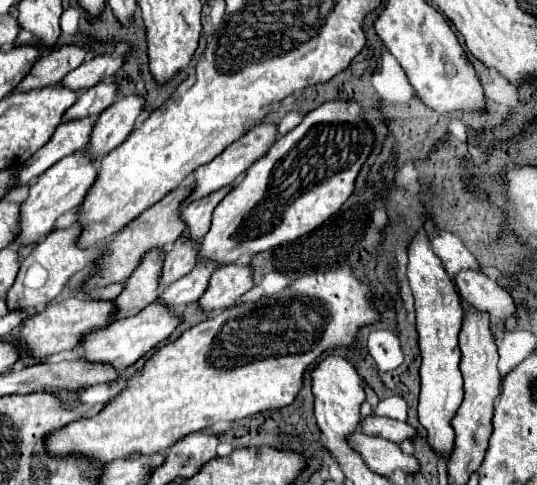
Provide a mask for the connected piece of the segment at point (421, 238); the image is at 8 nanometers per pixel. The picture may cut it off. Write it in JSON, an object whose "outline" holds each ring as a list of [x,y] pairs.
{"outline":[[[418,234],[414,238],[408,250],[408,272],[406,274],[408,274],[410,288],[416,300],[416,328],[420,334],[420,354],[422,354],[422,366],[420,366],[422,388],[420,388],[418,418],[420,418],[420,424],[428,430],[428,440],[432,448],[444,458],[448,458],[450,450],[454,448],[454,430],[450,426],[450,420],[454,418],[462,402],[462,396],[464,396],[462,374],[458,368],[460,364],[458,334],[462,328],[464,310],[426,234]]]}

